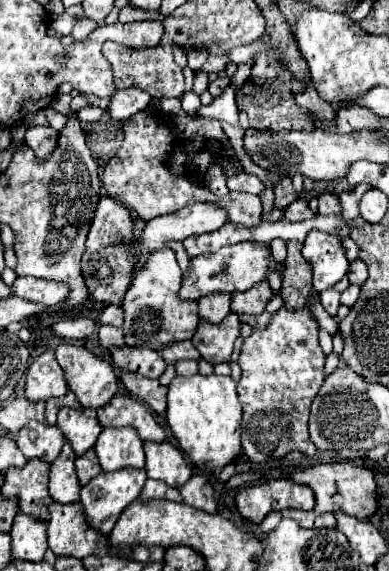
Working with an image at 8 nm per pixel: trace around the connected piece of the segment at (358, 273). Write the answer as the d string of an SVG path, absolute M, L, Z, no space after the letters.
M360 259L350 263L350 271L348 271L348 279L352 285L364 285L364 281L368 279L368 265Z

